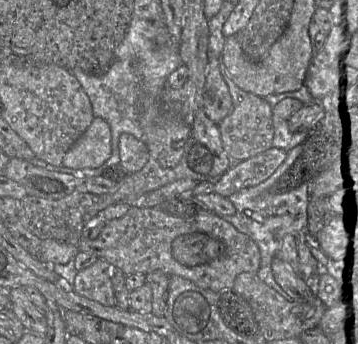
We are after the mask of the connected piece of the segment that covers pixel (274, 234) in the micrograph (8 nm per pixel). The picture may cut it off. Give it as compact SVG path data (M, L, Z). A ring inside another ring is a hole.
M299 144L289 150L282 164L266 180L248 190L242 189L229 196L228 199L234 204L237 212L225 218L239 232L248 235L257 244L261 254L261 265L256 275L283 297L290 297L290 295L275 281L271 263L277 256L281 241L286 234L307 232L307 205L310 198L308 184L302 184L288 192L275 192L273 186L301 153L302 147Z

